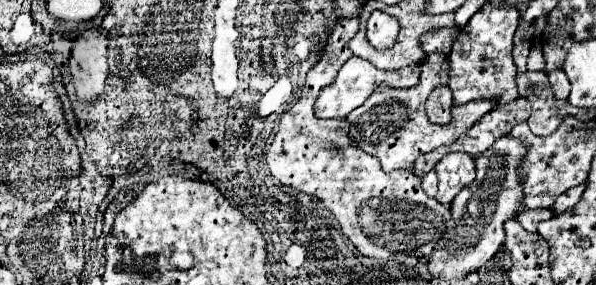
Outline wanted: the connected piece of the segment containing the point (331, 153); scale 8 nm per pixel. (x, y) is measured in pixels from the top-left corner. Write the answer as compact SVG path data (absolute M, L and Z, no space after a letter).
M337 20L333 26L321 60L307 72L301 98L281 116L281 128L271 140L275 162L267 166L271 166L269 170L275 174L275 178L279 178L283 196L291 188L319 198L329 210L333 210L333 202L337 202L335 218L339 220L343 234L355 246L365 246L365 252L375 252L379 248L429 258L435 242L445 232L445 222L451 218L449 206L427 196L421 188L421 178L413 174L413 170L393 170L385 174L375 156L365 154L353 144L347 120L323 120L317 118L313 110L321 88L331 84L339 68L353 56L353 52L347 48L351 34L345 30L345 26L357 28L357 24L357 20Z

